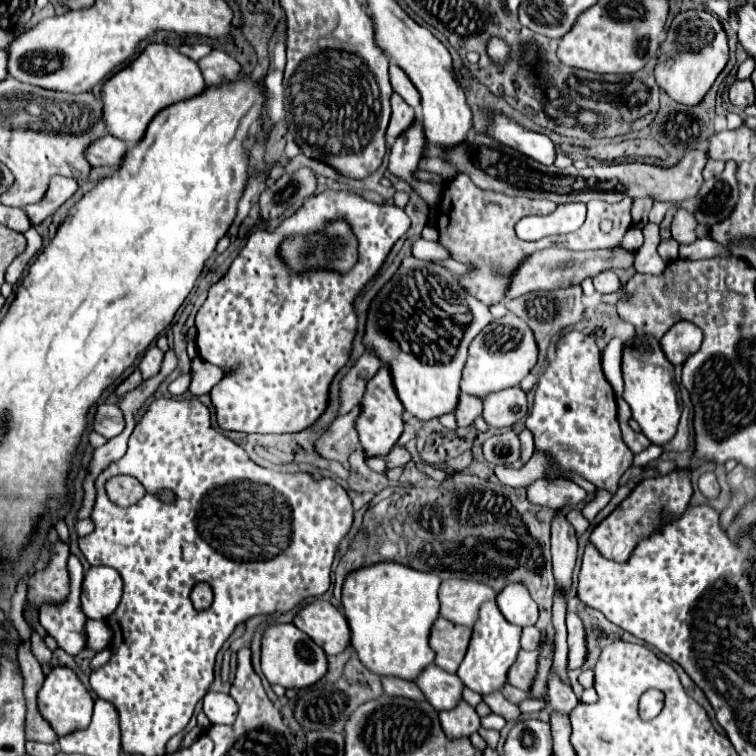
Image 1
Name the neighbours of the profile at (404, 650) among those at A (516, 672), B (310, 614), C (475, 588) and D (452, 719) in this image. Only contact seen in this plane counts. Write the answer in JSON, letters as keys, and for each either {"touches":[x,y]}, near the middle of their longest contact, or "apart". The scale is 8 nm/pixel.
{"A":"apart","B":{"touches":[348,624]},"C":{"touches":[438,598]},"D":"apart"}

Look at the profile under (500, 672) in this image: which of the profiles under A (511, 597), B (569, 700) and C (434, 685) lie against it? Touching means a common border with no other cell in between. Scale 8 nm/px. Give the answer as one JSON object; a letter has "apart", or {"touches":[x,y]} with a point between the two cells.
{"A":{"touches":[505,617]},"B":"apart","C":{"touches":[461,680]}}

